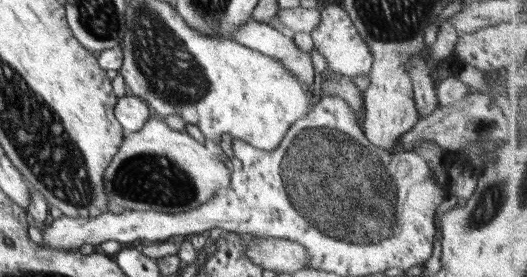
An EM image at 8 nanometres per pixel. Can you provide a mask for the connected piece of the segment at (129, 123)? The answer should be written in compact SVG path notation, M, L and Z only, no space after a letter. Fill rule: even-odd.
M128 93L118 99L114 114L124 131L138 132L150 118L151 110L140 97Z

